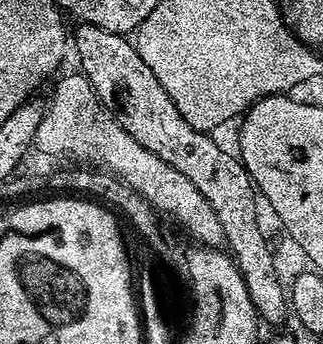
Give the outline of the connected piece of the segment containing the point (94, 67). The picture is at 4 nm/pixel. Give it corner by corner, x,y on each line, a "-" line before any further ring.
78,22
76,26
71,31
71,47
77,50
77,59
81,62
80,74
89,78
97,100
112,111
122,129
135,137
143,149
179,169
179,173
183,173
183,177
187,177
191,185
207,197
215,217
219,217
219,225
223,225
228,254
233,256
233,262
241,271
258,316
269,323
281,323
285,318
290,318
287,287
281,284
277,276
277,263
269,248
270,240
260,231
259,217
256,215
259,192
240,158
236,154
228,155
213,140
212,134
196,131
187,125
175,101
171,101
167,89
163,89
159,77
151,73
151,65
143,61
136,46
126,36
99,29
90,23

